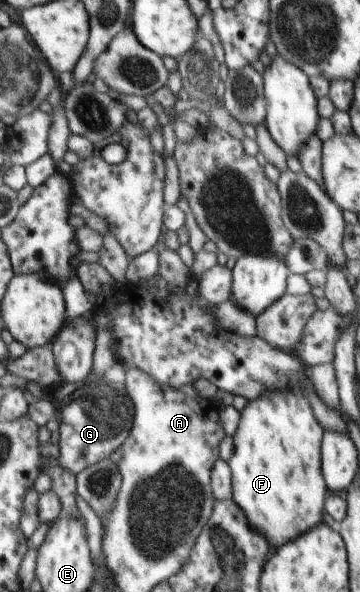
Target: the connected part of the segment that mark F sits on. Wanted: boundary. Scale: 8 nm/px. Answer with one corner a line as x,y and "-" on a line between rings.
301,387
263,392
258,398
250,399
240,413
239,426
232,436
232,454
227,462
232,477
232,500
246,514
251,527
277,548
323,523
321,513
328,494
320,462
324,430
315,419
308,396

